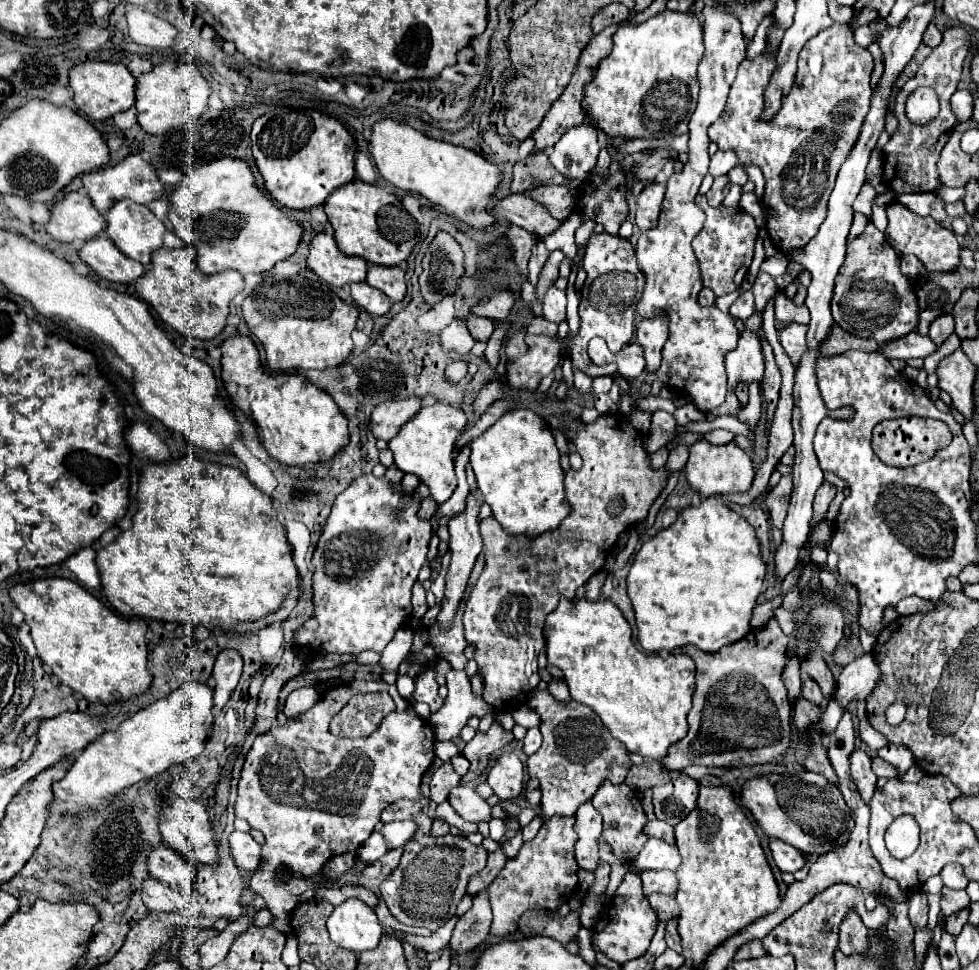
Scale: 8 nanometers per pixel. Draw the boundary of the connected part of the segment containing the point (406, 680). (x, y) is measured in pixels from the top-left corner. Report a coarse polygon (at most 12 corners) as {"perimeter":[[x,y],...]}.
{"perimeter":[[405,674],[397,676],[399,694],[413,698],[415,682]]}

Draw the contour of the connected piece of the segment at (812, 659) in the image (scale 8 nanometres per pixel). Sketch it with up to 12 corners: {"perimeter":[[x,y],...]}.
{"perimeter":[[821,654],[801,662],[801,678],[815,680],[831,700],[835,680]]}

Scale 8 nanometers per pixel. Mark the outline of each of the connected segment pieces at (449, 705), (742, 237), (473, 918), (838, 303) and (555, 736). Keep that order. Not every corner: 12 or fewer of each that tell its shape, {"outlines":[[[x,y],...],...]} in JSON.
{"outlines":[[[449,670],[441,712],[429,718],[437,740],[453,740],[471,716],[491,710],[473,696],[463,670]],[[741,208],[707,214],[693,240],[703,286],[735,292],[753,260],[759,228]],[[487,894],[459,918],[451,936],[457,954],[487,938],[491,906]],[[873,224],[847,248],[835,324],[885,346],[899,302],[917,312],[899,256]],[[529,694],[543,820],[573,816],[629,752],[589,706]]]}

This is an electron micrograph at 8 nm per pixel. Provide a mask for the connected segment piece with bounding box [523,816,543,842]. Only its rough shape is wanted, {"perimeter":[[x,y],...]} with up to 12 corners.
{"perimeter":[[539,816],[523,828],[523,842],[537,836],[543,820]]}

